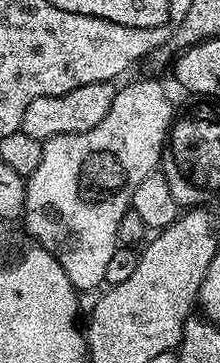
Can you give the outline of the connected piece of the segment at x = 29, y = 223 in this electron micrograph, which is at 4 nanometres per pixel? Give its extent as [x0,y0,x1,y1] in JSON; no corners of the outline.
[24,78,176,292]

